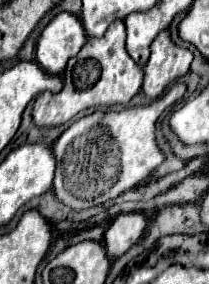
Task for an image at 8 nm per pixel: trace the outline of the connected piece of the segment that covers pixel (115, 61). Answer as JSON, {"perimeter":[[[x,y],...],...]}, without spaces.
{"perimeter":[[[114,21],[100,39],[88,39],[86,45],[80,49],[80,53],[74,55],[68,61],[68,65],[64,69],[64,75],[62,75],[62,83],[64,83],[62,91],[56,93],[56,95],[54,93],[42,93],[42,95],[36,97],[34,107],[32,107],[32,121],[34,121],[34,125],[36,127],[58,127],[58,125],[68,123],[74,115],[78,115],[80,111],[90,109],[90,107],[126,105],[140,91],[144,71],[142,71],[142,67],[138,67],[138,63],[134,59],[128,57],[124,41],[126,41],[126,29],[124,29],[122,21]]]}

